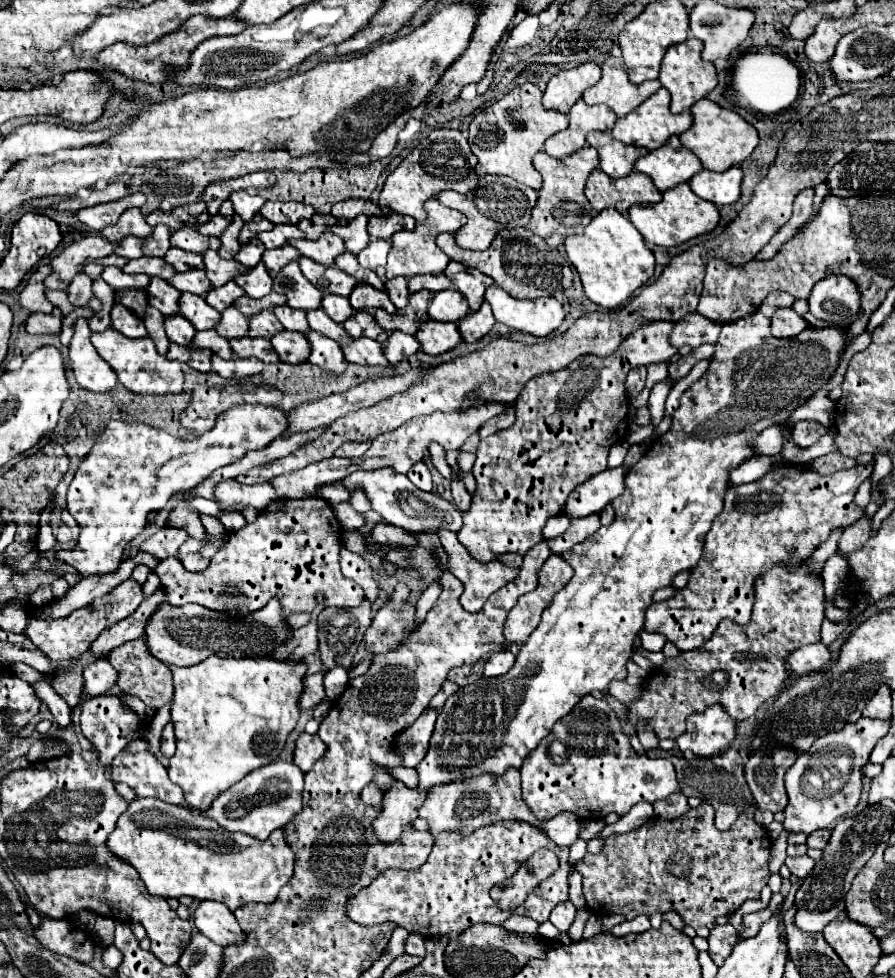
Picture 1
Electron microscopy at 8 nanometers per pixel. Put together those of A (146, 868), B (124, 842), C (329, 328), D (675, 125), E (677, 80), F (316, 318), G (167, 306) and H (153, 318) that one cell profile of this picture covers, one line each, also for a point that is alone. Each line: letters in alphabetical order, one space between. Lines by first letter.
A B
C F
D
E
G
H

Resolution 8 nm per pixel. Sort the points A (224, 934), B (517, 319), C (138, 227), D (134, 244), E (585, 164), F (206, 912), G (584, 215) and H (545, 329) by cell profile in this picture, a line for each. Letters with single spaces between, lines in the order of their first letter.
A F
B H
C
D
E G

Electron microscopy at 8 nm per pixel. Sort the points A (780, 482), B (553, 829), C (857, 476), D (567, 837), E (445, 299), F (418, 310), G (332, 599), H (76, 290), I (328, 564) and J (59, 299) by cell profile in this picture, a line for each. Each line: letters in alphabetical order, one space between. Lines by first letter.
A C
B D
E
F
G I
H
J

